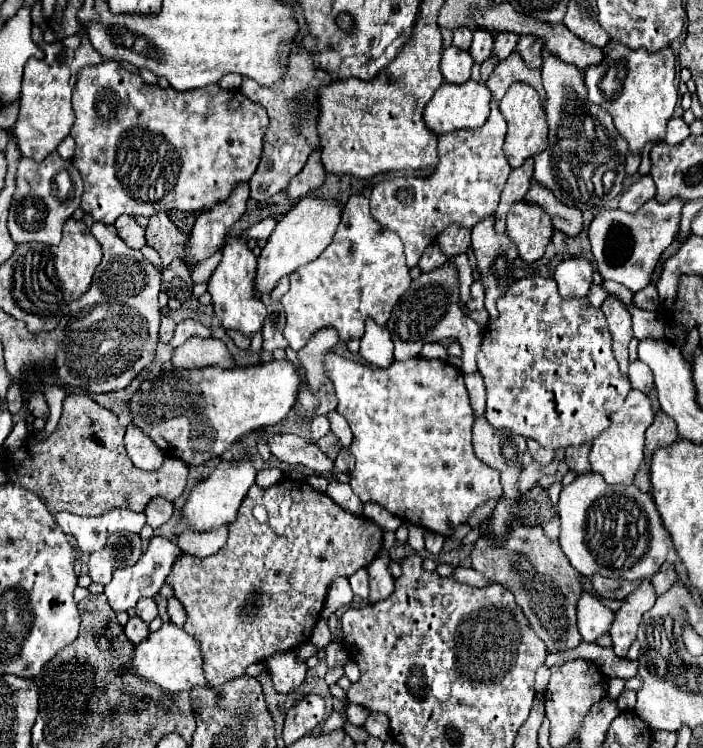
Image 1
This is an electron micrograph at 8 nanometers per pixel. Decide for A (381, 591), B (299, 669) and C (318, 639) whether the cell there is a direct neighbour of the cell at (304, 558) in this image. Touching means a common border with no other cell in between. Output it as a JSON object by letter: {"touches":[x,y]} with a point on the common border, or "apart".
{"A":{"touches":[374,558]},"B":{"touches":[279,651]},"C":{"touches":[313,628]}}

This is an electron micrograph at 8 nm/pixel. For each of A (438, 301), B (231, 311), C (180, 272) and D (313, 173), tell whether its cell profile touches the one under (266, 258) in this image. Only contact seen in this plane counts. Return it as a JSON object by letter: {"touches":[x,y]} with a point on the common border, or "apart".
{"A":"apart","B":{"touches":[254,279]},"C":"apart","D":{"touches":[304,196]}}

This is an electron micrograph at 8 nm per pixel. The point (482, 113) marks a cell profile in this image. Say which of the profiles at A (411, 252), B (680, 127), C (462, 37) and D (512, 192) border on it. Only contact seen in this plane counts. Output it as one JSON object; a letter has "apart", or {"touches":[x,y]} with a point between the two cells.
{"A":{"touches":[472,128]},"B":"apart","C":"apart","D":"apart"}

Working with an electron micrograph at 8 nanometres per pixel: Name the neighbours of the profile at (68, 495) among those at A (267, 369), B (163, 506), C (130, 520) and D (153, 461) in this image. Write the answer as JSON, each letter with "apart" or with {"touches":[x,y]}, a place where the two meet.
{"A":{"touches":[178,458]},"B":{"touches":[154,498]},"C":{"touches":[98,514]},"D":{"touches":[133,462]}}

